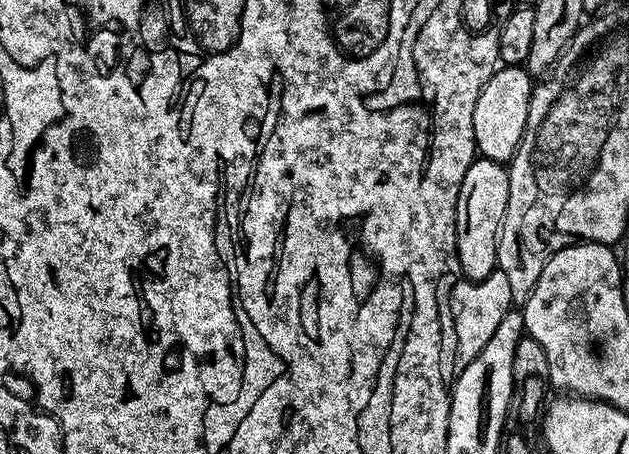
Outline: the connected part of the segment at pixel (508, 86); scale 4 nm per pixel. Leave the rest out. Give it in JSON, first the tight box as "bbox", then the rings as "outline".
{"bbox":[471,65,534,164],"outline":[[[502,65],[493,71],[487,84],[483,84],[483,92],[479,92],[479,100],[475,100],[475,112],[471,116],[475,128],[477,154],[480,157],[502,164],[513,161],[523,140],[523,132],[527,128],[527,112],[534,85],[534,79],[524,65]]]}

